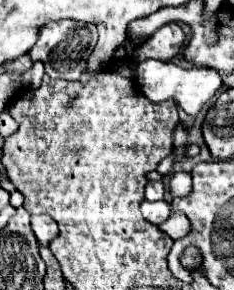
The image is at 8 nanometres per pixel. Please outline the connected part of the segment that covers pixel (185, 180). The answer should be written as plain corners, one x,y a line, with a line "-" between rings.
182,171
175,172
173,176
171,176
171,184
169,184
169,194
171,194
171,198
181,198
181,196
185,196
187,192
191,192
192,190
192,176
190,173
184,173

